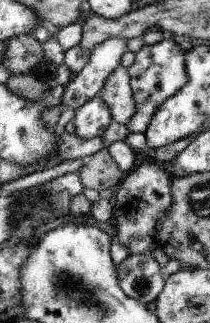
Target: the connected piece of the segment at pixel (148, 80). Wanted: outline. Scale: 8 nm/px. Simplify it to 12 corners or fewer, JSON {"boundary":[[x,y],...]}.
{"boundary":[[176,38],[144,44],[127,68],[144,134],[156,111],[188,82]]}

